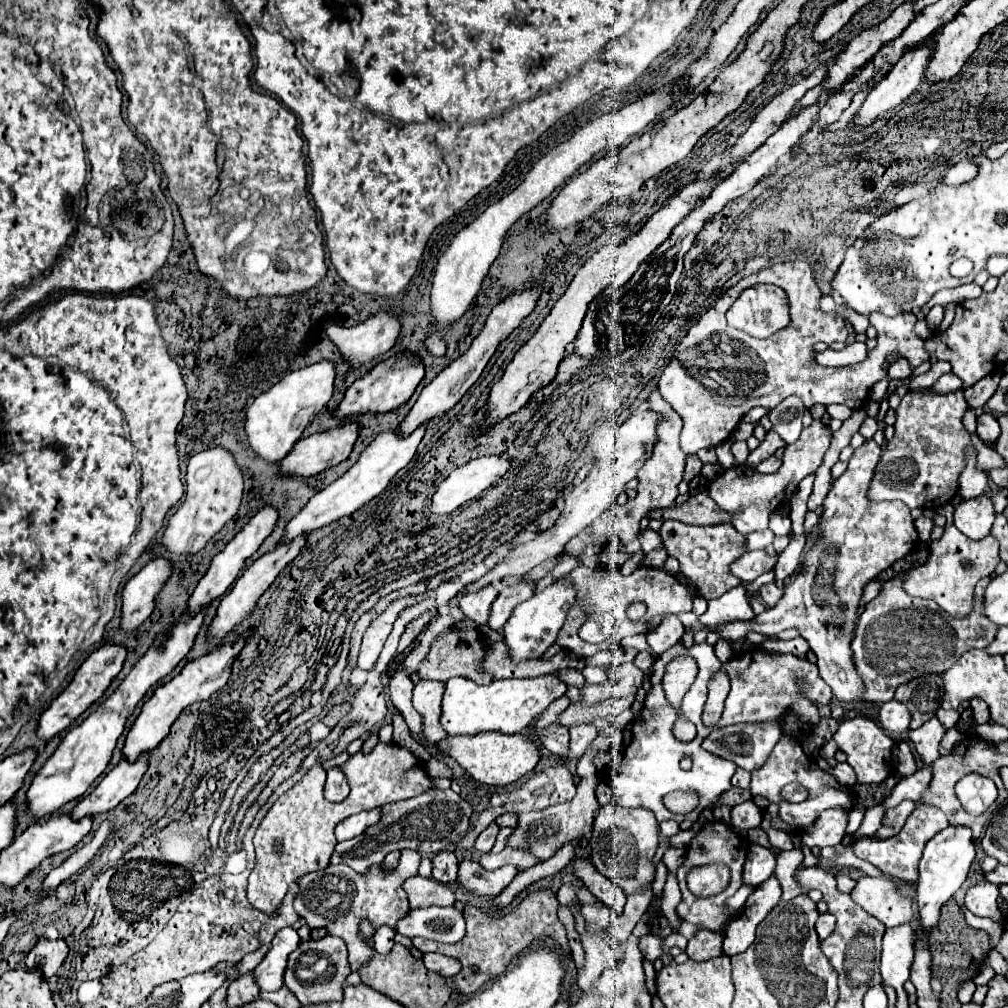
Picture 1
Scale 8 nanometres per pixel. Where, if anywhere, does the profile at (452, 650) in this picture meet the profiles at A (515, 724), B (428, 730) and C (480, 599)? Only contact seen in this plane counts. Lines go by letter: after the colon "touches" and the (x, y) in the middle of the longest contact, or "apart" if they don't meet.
A: touches (470, 680)
B: touches (432, 680)
C: touches (460, 608)

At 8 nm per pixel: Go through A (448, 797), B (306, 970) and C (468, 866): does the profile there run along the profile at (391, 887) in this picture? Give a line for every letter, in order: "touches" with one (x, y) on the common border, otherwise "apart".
A: touches (353, 868)
B: touches (346, 947)
C: apart

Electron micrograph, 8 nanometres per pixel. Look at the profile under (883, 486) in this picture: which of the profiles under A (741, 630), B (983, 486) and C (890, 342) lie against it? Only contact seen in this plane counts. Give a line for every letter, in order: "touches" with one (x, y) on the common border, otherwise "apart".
A: touches (871, 480)
B: touches (959, 475)
C: apart

